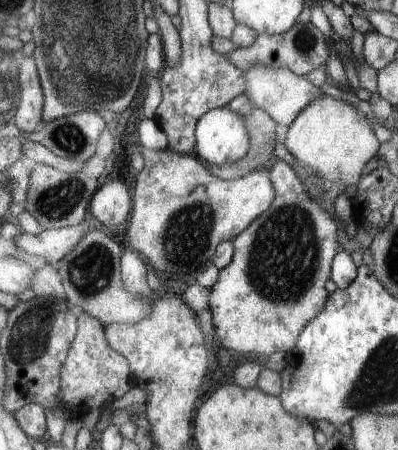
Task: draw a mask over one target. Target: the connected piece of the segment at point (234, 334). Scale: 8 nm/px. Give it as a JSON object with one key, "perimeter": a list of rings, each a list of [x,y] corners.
{"perimeter":[[[275,159],[273,166],[271,167],[271,178],[275,180],[275,188],[277,188],[277,196],[275,202],[270,209],[263,212],[251,226],[247,228],[242,234],[239,234],[238,238],[233,240],[235,255],[233,261],[229,266],[220,270],[219,282],[211,288],[211,305],[212,321],[214,324],[215,337],[218,337],[223,346],[237,350],[243,354],[265,354],[265,356],[271,356],[275,352],[284,351],[289,353],[295,349],[298,345],[299,338],[302,337],[303,330],[307,325],[310,325],[313,318],[316,318],[325,310],[327,302],[330,300],[329,292],[327,292],[327,280],[332,279],[332,266],[334,265],[334,259],[338,257],[341,250],[341,244],[339,244],[339,222],[335,218],[331,218],[331,214],[319,206],[319,202],[311,198],[307,186],[303,184],[303,181],[297,176],[297,172],[293,170],[293,166],[283,160]]]}

